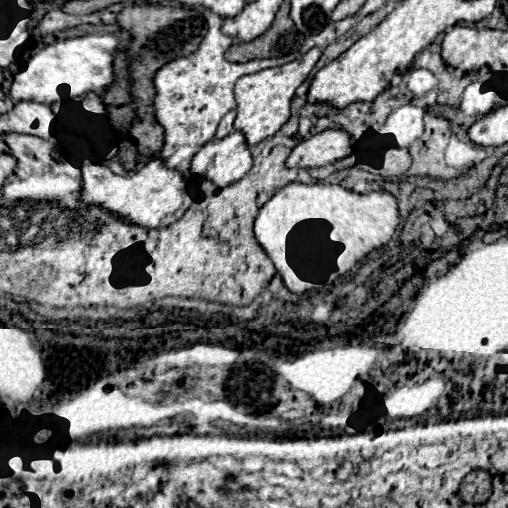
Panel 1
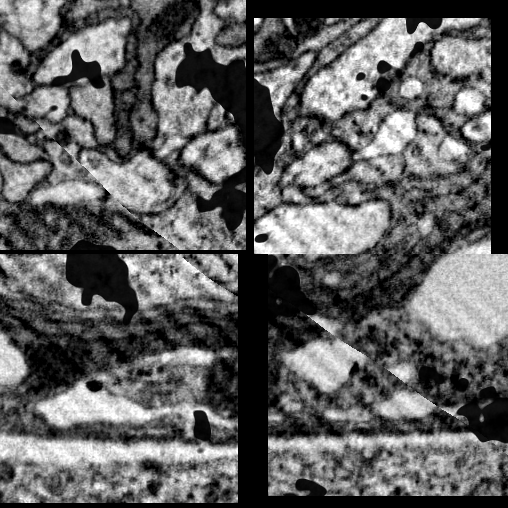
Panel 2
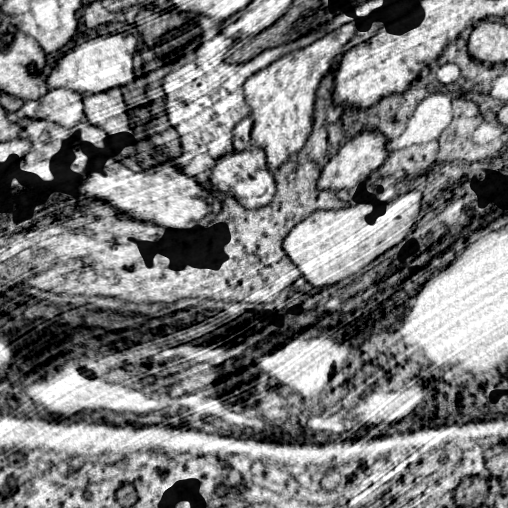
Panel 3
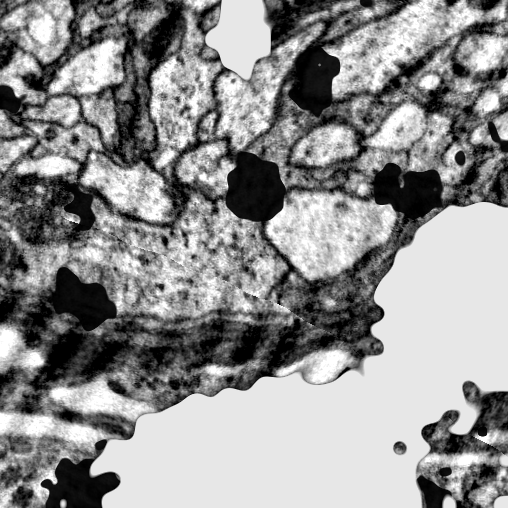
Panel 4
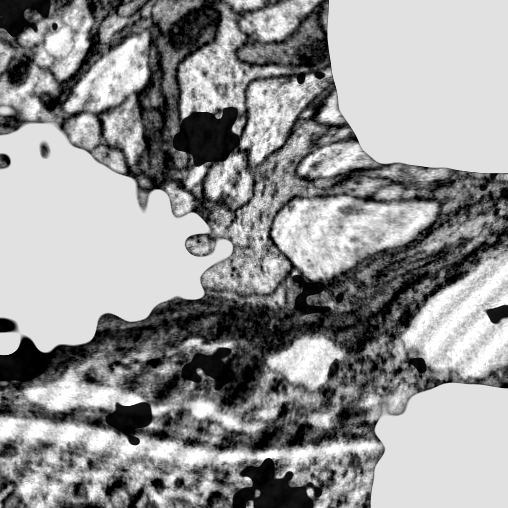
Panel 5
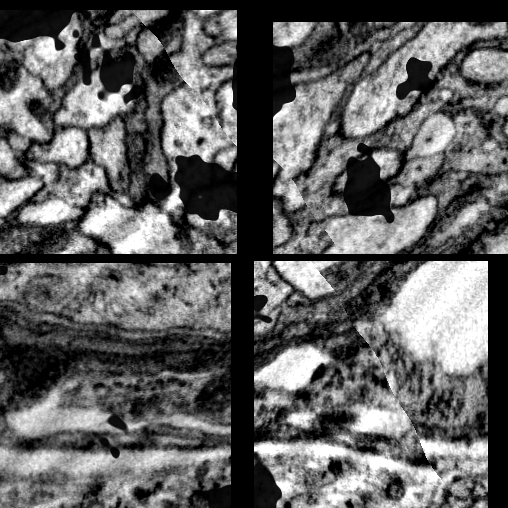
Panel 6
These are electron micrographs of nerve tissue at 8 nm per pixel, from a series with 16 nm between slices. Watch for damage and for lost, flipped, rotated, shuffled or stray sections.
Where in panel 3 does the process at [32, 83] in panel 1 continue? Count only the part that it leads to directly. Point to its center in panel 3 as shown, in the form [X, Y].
[109, 62]

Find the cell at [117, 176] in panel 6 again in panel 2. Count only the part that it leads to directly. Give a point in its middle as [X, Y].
[92, 102]

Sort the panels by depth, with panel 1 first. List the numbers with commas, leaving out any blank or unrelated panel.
1, 2, 3, 4, 5, 6

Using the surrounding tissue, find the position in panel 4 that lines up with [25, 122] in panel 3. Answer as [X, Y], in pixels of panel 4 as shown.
[29, 122]

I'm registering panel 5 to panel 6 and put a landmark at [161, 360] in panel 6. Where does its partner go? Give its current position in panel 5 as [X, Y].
[185, 327]

